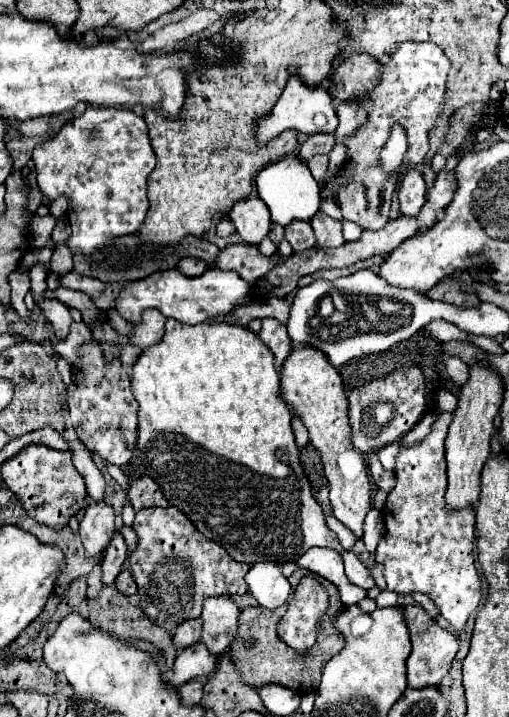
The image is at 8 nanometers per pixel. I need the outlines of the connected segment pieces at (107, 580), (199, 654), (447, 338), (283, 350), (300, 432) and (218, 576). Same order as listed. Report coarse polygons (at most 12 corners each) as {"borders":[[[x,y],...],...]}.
{"borders":[[[117,532],[105,550],[101,582],[113,586],[127,560],[127,546]],[[201,642],[177,654],[169,684],[179,688],[215,670],[213,656]],[[445,320],[427,324],[425,332],[437,340],[461,340],[469,344],[469,334]],[[263,318],[259,338],[275,354],[281,370],[291,352],[287,328],[275,318]],[[293,416],[293,434],[297,446],[307,444],[307,430],[297,416]],[[143,508],[129,560],[141,608],[173,632],[209,596],[249,592],[179,508]]]}

